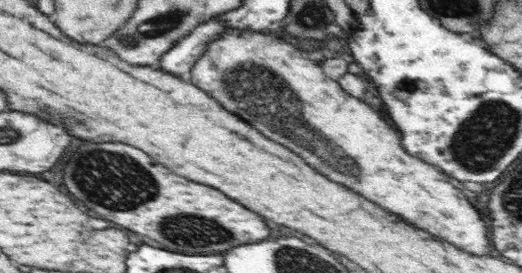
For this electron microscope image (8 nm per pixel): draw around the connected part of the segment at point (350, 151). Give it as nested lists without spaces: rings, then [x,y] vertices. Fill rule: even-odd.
[[[230,29],[224,31],[214,42],[207,44],[204,54],[196,61],[188,78],[200,90],[218,100],[226,110],[238,114],[242,120],[254,120],[254,128],[272,138],[274,142],[294,150],[304,158],[314,170],[330,178],[332,182],[344,184],[374,204],[398,214],[402,220],[434,234],[440,240],[446,240],[460,250],[470,254],[486,256],[492,254],[488,240],[488,226],[482,220],[480,212],[468,202],[468,198],[451,184],[444,173],[430,163],[422,162],[404,152],[400,144],[400,134],[380,117],[378,112],[363,100],[348,94],[334,80],[330,80],[318,66],[302,56],[286,40],[276,34],[262,34],[260,31]]]

